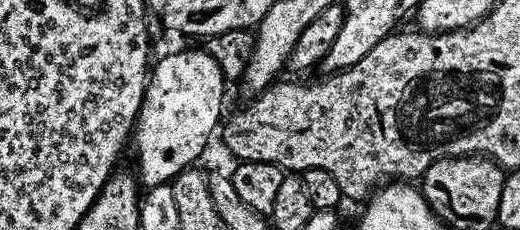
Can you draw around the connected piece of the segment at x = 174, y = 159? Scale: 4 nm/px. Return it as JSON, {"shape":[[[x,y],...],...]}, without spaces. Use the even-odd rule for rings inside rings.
{"shape":[[[206,48],[167,53],[156,65],[154,62],[143,91],[143,105],[133,126],[135,157],[139,160],[137,177],[144,186],[166,185],[174,181],[180,171],[198,162],[195,160],[202,155],[207,136],[220,128],[224,116],[223,85],[221,67],[217,67],[217,59],[213,59]]]}

